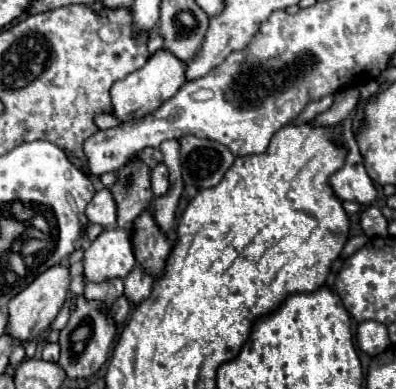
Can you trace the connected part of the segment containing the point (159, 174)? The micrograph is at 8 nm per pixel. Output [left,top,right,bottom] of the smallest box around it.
[151,162,169,198]

